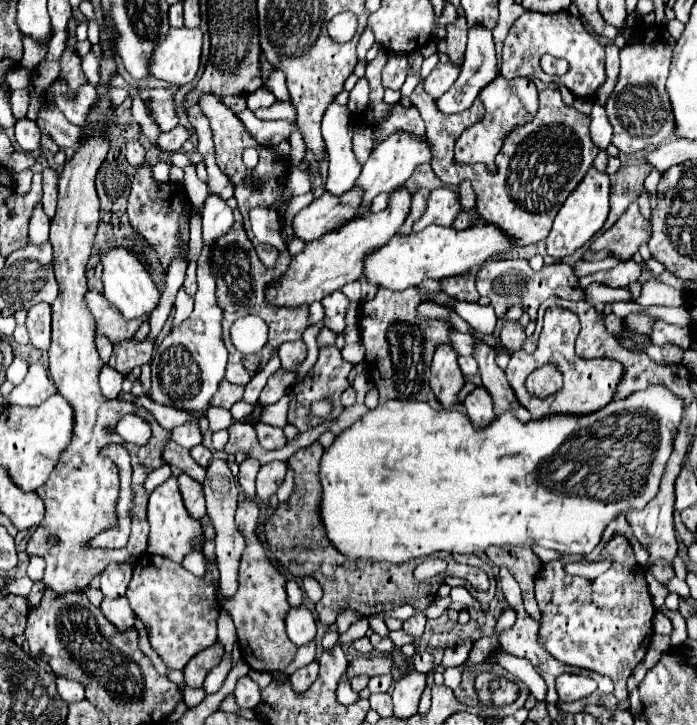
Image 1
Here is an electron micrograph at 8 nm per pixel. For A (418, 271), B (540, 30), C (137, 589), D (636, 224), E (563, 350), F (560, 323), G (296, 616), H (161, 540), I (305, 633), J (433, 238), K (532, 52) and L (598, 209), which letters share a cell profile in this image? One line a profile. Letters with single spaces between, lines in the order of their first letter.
A J
B K
C
D
E F
G I
H
L

